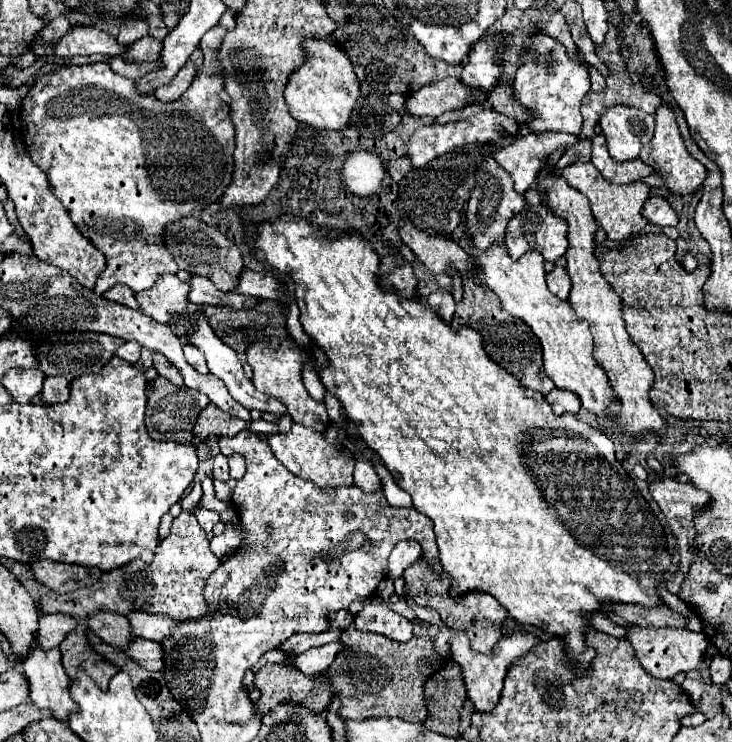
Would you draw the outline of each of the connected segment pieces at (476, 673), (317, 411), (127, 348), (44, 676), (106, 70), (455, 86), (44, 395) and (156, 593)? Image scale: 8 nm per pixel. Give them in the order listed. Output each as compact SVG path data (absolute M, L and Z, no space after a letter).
M451 628L449 632L451 632L453 660L457 664L461 664L461 668L463 668L463 680L467 686L467 696L473 702L477 712L491 712L497 706L499 694L503 690L503 678L507 676L507 670L511 668L511 664L517 662L519 658L523 658L523 654L527 654L527 650L531 650L531 646L537 646L541 642L541 638L533 632L527 632L521 628L511 628L511 632L505 632L503 638L495 644L495 650L491 650L491 654L479 654L475 650L471 650L467 632L455 630L455 628Z
M271 338L269 342L253 342L253 346L247 346L245 350L245 358L253 368L253 384L259 392L271 394L273 398L279 398L285 406L287 412L291 414L295 424L301 424L305 428L313 428L317 432L323 432L329 428L329 416L325 410L325 404L315 402L303 382L301 382L301 368L303 368L303 352L301 348L291 340L281 340L281 338Z
M125 342L117 352L115 356L131 362L131 364L137 364L139 362L139 352L141 352L141 346L137 342Z
M35 642L31 654L23 660L23 672L31 686L31 702L51 710L57 720L67 722L67 716L77 706L69 696L69 676L61 666L59 648L41 650L39 642Z
M213 26L203 38L201 38L201 50L205 54L205 62L201 68L201 74L193 80L191 88L175 102L163 104L159 100L155 100L153 94L139 94L135 90L133 80L127 80L119 74L115 74L105 62L95 62L95 64L85 64L85 66L61 66L53 72L47 72L43 76L39 76L35 80L35 84L31 86L29 94L23 98L21 102L21 128L23 128L23 140L37 140L37 166L43 168L43 172L47 174L51 192L63 202L63 206L67 208L71 220L75 222L75 226L79 228L79 232L93 244L97 246L99 252L103 252L103 256L107 258L107 266L103 270L103 274L99 274L99 282L95 282L95 294L103 294L105 290L109 290L115 284L125 284L129 286L133 292L141 292L147 290L155 284L157 276L161 274L175 274L177 272L177 264L173 260L173 256L165 250L163 246L163 230L169 222L175 222L183 216L189 216L195 208L201 208L203 204L215 202L217 198L221 198L221 194L225 192L225 188L231 184L231 174L233 174L233 150L235 150L235 130L229 118L229 106L219 98L219 92L223 90L223 76L221 76L221 64L219 64L219 48L223 42L225 30L221 26Z
M449 76L445 80L427 84L421 90L413 92L407 100L407 114L437 118L449 110L459 110L469 104L483 104L487 102L487 96L489 92L463 86L459 78Z
M47 376L41 390L41 400L45 404L65 402L69 398L69 382L61 376Z
M181 512L181 516L173 520L171 534L159 542L153 562L145 566L143 572L127 574L127 566L103 572L93 586L67 594L51 592L41 596L39 608L43 614L65 612L75 618L87 618L87 614L95 614L95 610L115 610L123 616L135 610L143 610L147 614L167 614L175 620L199 620L207 616L203 588L213 570L217 570L217 556L209 550L205 532L199 528L193 514Z

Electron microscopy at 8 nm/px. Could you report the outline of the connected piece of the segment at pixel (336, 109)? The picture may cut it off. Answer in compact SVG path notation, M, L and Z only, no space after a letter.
M307 40L307 50L311 50L311 56L309 60L291 74L291 80L285 88L285 102L289 106L289 112L291 116L297 120L297 122L303 122L311 128L317 128L317 130L345 130L351 122L351 114L353 114L353 108L355 108L355 102L359 98L359 80L353 72L353 66L351 66L351 60L349 56L339 50L335 44L327 42L327 40Z

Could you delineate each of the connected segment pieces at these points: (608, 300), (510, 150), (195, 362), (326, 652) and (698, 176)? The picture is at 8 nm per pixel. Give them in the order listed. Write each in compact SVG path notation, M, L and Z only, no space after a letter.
M543 166L543 172L539 176L541 176L539 190L545 192L545 200L547 200L549 208L557 216L565 218L569 224L569 232L567 232L569 248L565 254L565 260L567 260L565 268L573 282L573 288L569 294L569 304L575 310L577 318L583 318L589 322L593 342L595 342L595 348L593 348L595 362L599 362L599 366L603 366L603 370L619 398L619 406L621 406L619 414L607 414L607 420L611 420L615 424L615 428L631 444L641 442L641 434L645 434L645 432L655 432L659 436L665 436L667 420L655 410L655 406L651 404L651 398L649 398L655 374L653 374L651 366L645 362L639 348L631 342L631 336L627 334L625 322L623 322L623 302L617 296L617 292L611 288L611 284L603 278L603 274L599 270L599 262L593 252L597 222L591 214L589 202L581 192L573 190L561 176L547 174L547 166Z
M543 132L543 134L525 134L515 138L509 146L495 152L495 160L513 176L515 190L525 192L543 162L557 150L567 150L579 142L579 136L563 132Z
M185 344L185 346L183 346L183 352L185 352L187 362L189 362L199 374L207 374L207 372L209 372L209 368L207 368L207 364L205 364L205 356L203 356L195 346Z
M339 642L325 644L325 646L319 646L319 648L311 648L311 650L297 656L297 668L303 674L325 672L331 666L337 652L339 652Z
M661 104L655 112L655 136L651 140L649 146L645 146L641 150L641 160L655 166L657 168L657 174L663 176L665 184L675 192L675 194L691 194L695 192L703 180L705 180L705 168L701 162L697 162L695 158L691 158L685 142L683 142L683 136L679 132L679 126L677 126L677 114L675 110L669 106L669 104Z

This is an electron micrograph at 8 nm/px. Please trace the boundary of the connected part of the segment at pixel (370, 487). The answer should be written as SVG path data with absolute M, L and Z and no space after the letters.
M359 460L353 476L355 476L355 486L359 486L361 490L367 490L367 492L379 492L381 490L381 478L377 476L377 472L367 462Z

